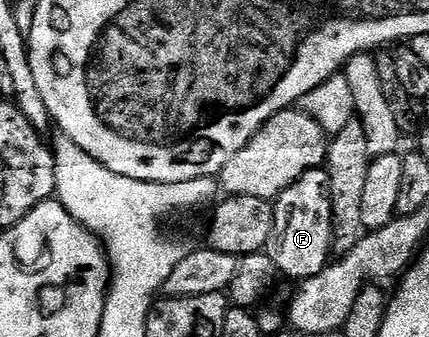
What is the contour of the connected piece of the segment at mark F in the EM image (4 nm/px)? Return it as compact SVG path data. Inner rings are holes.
M323 167L302 174L298 182L277 196L272 204L272 214L274 222L266 251L281 277L289 276L295 282L303 282L328 267L333 255L332 203L328 193L328 174Z

